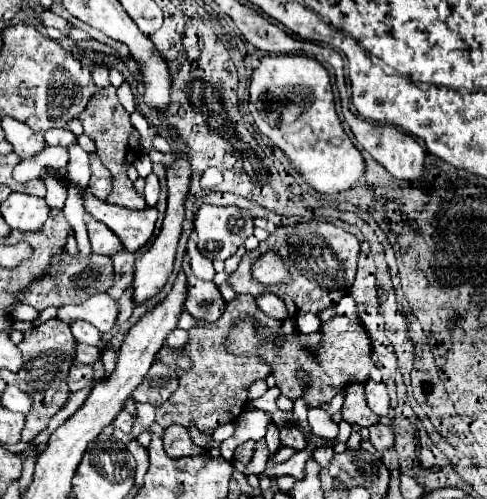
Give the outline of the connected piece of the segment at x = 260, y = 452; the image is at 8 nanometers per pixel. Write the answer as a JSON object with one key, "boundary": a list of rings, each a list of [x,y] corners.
{"boundary":[[[265,439],[256,442],[256,448],[252,461],[246,465],[246,475],[258,474],[264,472],[269,458],[269,450],[266,445]]]}

